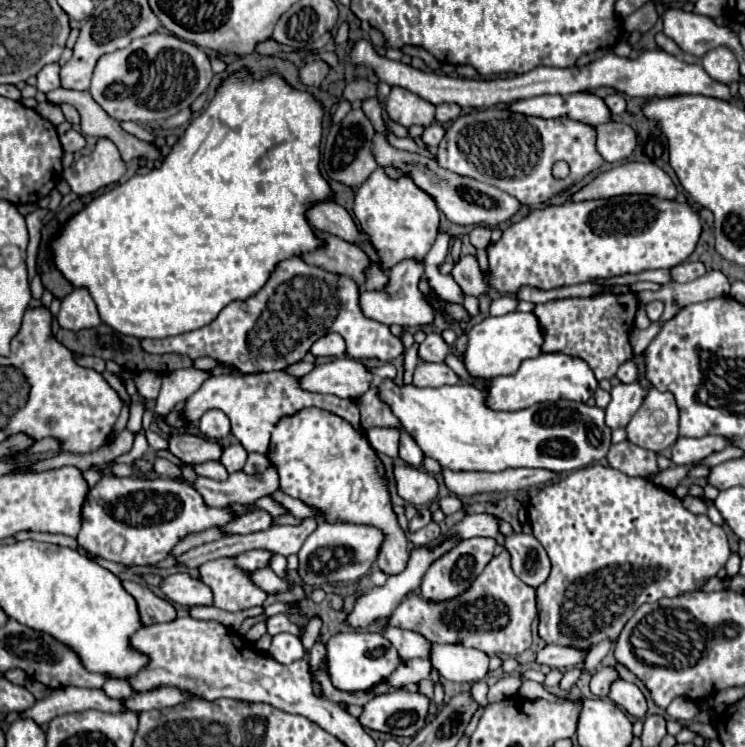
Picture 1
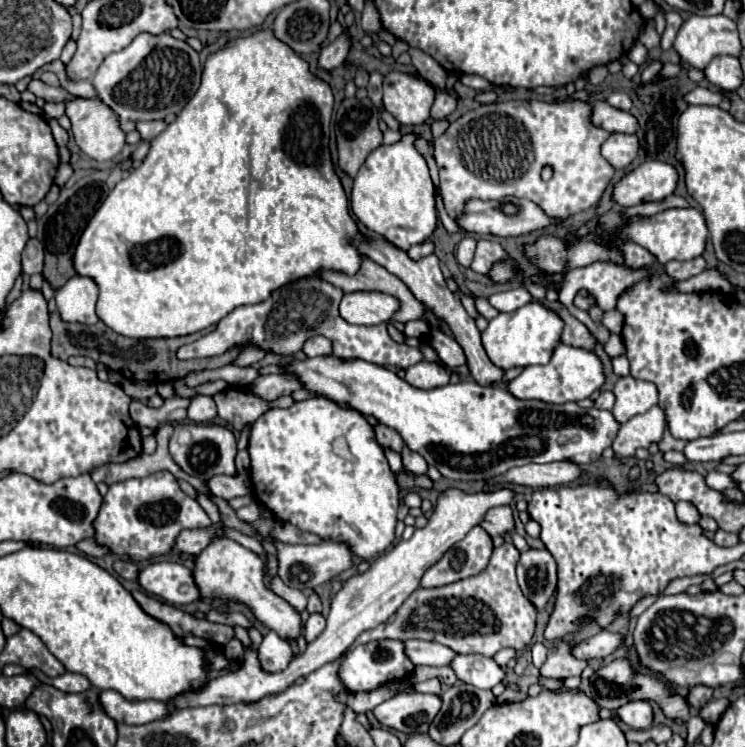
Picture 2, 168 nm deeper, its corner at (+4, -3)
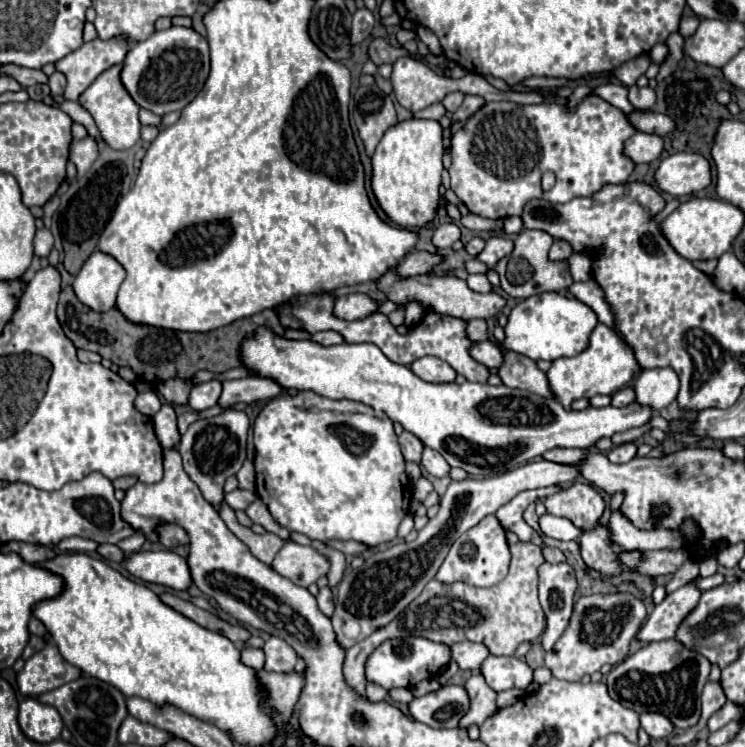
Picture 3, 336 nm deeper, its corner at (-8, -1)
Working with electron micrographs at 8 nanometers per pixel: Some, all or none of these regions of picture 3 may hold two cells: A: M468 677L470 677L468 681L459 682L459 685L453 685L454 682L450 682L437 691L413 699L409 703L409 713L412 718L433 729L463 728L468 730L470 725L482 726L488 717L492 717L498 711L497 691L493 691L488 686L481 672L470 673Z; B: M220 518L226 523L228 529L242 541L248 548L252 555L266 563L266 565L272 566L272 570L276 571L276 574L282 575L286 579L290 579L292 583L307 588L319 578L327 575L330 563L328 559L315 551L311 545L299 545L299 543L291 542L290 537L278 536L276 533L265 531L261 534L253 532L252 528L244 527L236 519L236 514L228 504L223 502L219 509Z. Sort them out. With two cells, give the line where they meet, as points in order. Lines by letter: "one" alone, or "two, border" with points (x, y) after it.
A: two, border (463, 683), (462, 686), (470, 699), (470, 705), (467, 712), (459, 720), (459, 727)
B: two, border (290, 542), (287, 541), (276, 552), (270, 563), (271, 565)

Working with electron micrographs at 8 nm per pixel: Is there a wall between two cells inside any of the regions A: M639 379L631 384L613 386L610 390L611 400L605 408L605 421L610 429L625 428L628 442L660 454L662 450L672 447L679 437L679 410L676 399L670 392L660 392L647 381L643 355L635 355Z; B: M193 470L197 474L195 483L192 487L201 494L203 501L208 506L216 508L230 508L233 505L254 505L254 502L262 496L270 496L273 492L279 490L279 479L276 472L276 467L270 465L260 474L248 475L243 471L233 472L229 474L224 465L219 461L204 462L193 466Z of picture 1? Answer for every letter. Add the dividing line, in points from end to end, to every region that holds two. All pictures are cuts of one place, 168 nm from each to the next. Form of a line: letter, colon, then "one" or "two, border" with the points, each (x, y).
A: two, border (638, 380), (648, 390), (625, 427)
B: two, border (229, 474), (221, 481), (204, 475), (197, 476)

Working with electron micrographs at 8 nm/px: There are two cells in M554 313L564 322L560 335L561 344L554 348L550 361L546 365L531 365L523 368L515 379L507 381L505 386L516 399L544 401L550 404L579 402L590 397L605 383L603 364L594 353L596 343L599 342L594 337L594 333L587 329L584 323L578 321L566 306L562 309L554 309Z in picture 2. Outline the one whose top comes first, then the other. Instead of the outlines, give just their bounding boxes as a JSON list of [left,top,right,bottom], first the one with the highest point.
[[554,306,598,352],[505,344,604,404]]

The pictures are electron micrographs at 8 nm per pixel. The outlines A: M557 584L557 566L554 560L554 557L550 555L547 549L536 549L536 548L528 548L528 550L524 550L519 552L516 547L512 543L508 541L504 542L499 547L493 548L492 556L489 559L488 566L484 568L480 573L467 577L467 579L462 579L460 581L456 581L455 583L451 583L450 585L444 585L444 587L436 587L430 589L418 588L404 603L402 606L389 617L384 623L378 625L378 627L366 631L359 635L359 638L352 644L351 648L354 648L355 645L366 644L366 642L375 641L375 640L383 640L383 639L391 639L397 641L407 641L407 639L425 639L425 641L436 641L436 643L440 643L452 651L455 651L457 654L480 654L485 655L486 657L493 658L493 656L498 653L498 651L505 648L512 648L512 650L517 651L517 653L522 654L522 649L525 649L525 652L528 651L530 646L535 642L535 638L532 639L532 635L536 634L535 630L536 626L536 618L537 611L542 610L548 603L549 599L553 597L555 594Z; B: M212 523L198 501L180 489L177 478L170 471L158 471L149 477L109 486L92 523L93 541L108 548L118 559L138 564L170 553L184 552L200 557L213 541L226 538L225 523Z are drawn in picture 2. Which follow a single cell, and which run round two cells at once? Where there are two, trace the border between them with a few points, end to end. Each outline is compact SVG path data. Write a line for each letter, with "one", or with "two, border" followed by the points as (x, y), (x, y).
A: two, border (520, 552), (514, 569), (516, 581), (521, 592), (537, 610)
B: two, border (211, 524), (204, 527), (185, 529), (175, 539), (174, 549), (176, 552)

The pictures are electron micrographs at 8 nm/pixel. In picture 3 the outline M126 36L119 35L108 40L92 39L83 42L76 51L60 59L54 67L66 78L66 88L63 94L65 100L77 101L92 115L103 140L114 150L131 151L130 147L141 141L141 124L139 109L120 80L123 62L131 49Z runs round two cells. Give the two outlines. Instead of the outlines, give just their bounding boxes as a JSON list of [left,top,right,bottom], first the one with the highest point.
[[56,35,131,101],[77,63,141,152]]

